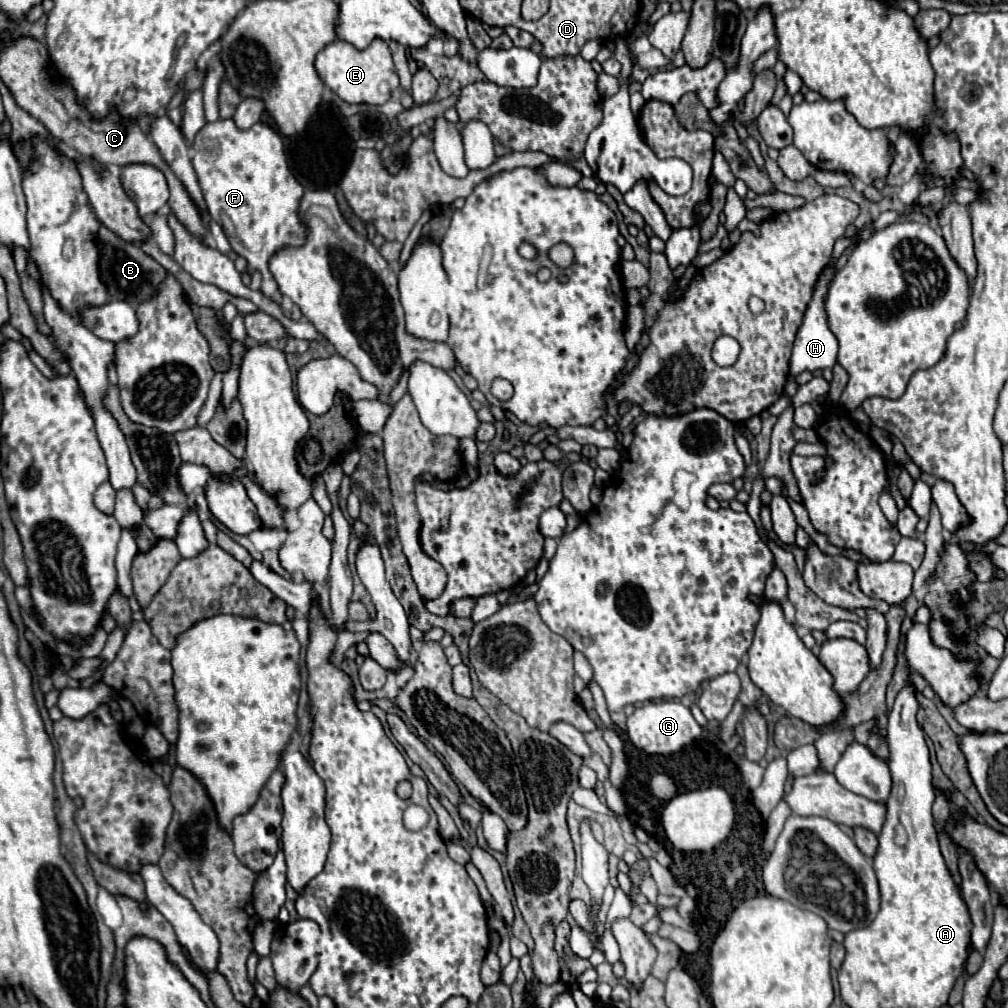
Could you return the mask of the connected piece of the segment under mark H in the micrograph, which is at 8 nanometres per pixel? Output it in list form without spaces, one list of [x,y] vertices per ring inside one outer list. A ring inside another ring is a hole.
[[[835,262],[825,266],[819,280],[817,280],[817,286],[815,286],[815,294],[805,310],[805,318],[803,318],[803,324],[795,336],[795,344],[793,344],[793,356],[791,356],[791,374],[797,376],[805,370],[823,370],[826,368],[833,368],[835,362],[837,362],[837,350],[839,350],[839,342],[837,342],[837,336],[831,332],[829,328],[829,320],[827,320],[827,312],[825,312],[825,298],[827,298],[827,292],[829,292],[829,286],[833,282],[837,274],[837,268],[835,268]]]

